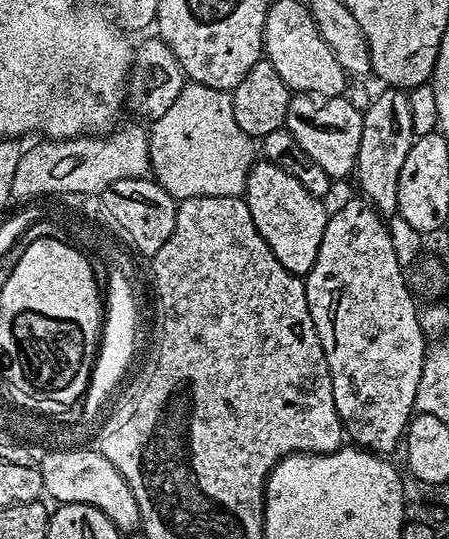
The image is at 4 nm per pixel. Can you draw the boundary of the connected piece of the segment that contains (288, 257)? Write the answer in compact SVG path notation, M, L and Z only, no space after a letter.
M265 159L252 163L251 173L247 176L245 199L249 214L253 214L253 226L257 226L277 262L281 262L281 266L285 266L291 275L306 277L317 262L321 238L325 238L329 215L329 208L323 205L326 203L320 197L309 194L309 190L305 190L305 186L301 186L293 174Z

